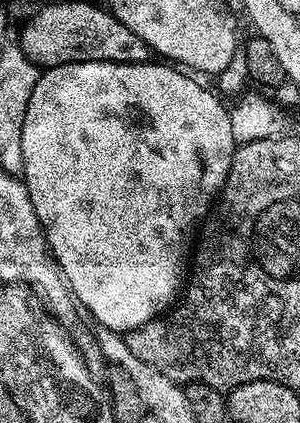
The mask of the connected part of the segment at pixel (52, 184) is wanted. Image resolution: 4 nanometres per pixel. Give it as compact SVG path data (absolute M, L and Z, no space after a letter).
M150 59L143 62L68 62L65 65L46 68L44 72L38 76L35 87L31 91L31 99L27 103L27 111L23 119L23 139L21 146L23 147L23 180L27 191L31 195L31 207L35 207L35 215L41 224L41 230L45 233L45 238L49 244L49 249L56 259L57 265L61 268L61 274L65 276L65 284L69 287L69 292L74 298L101 324L100 328L105 331L112 331L119 334L126 334L130 329L138 329L143 323L160 317L166 312L182 296L183 286L187 281L187 266L191 261L191 250L195 245L195 234L198 232L199 226L204 222L205 218L210 216L211 210L214 208L215 202L218 200L221 189L225 185L225 180L229 174L229 168L233 162L233 151L235 142L231 135L231 119L229 118L229 109L224 105L211 90L205 85L200 85L196 76L190 75L188 72L182 71L180 68L174 67L169 63L158 63L156 60Z

